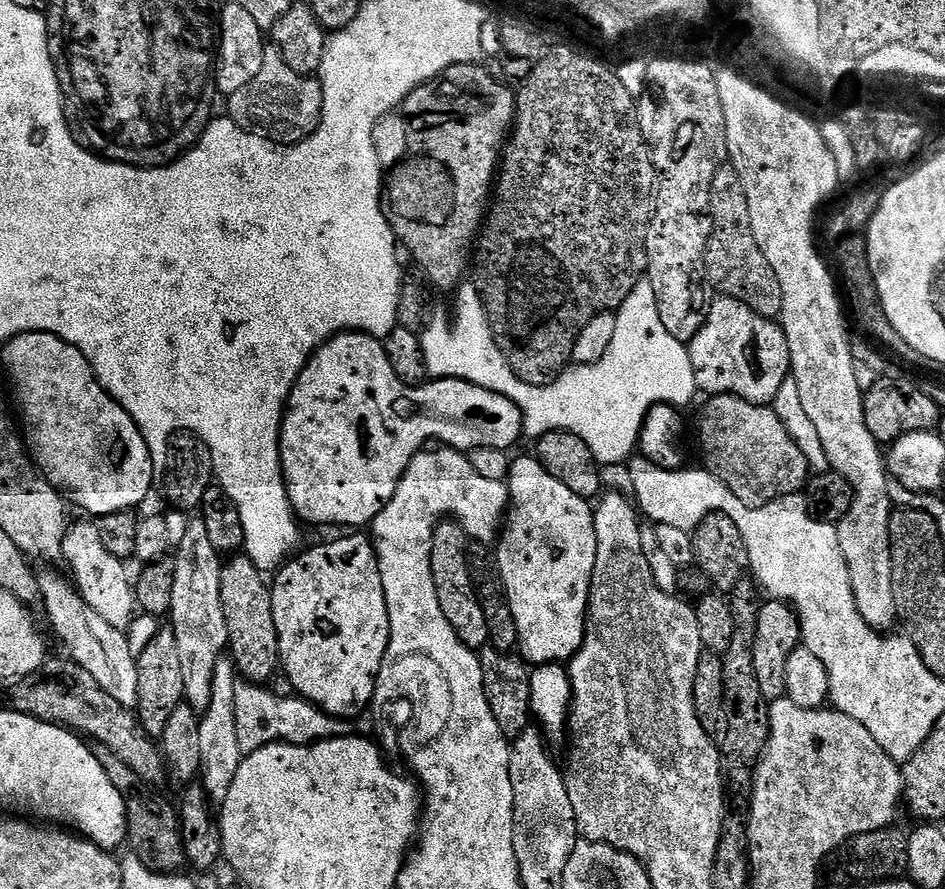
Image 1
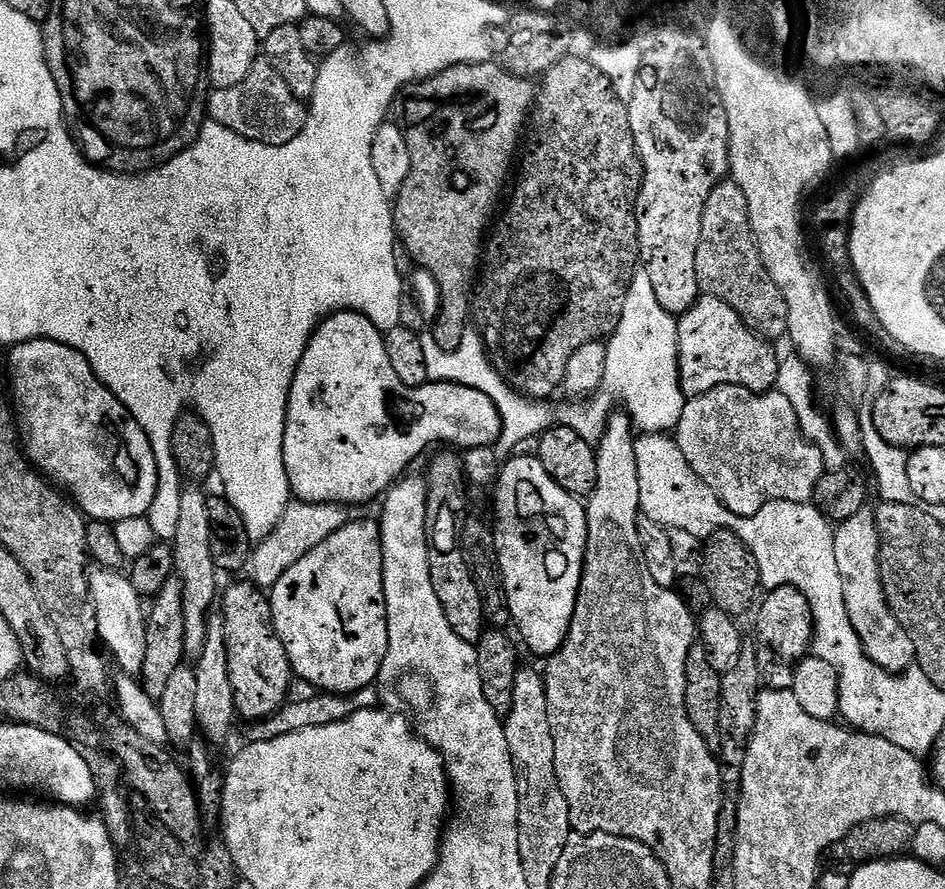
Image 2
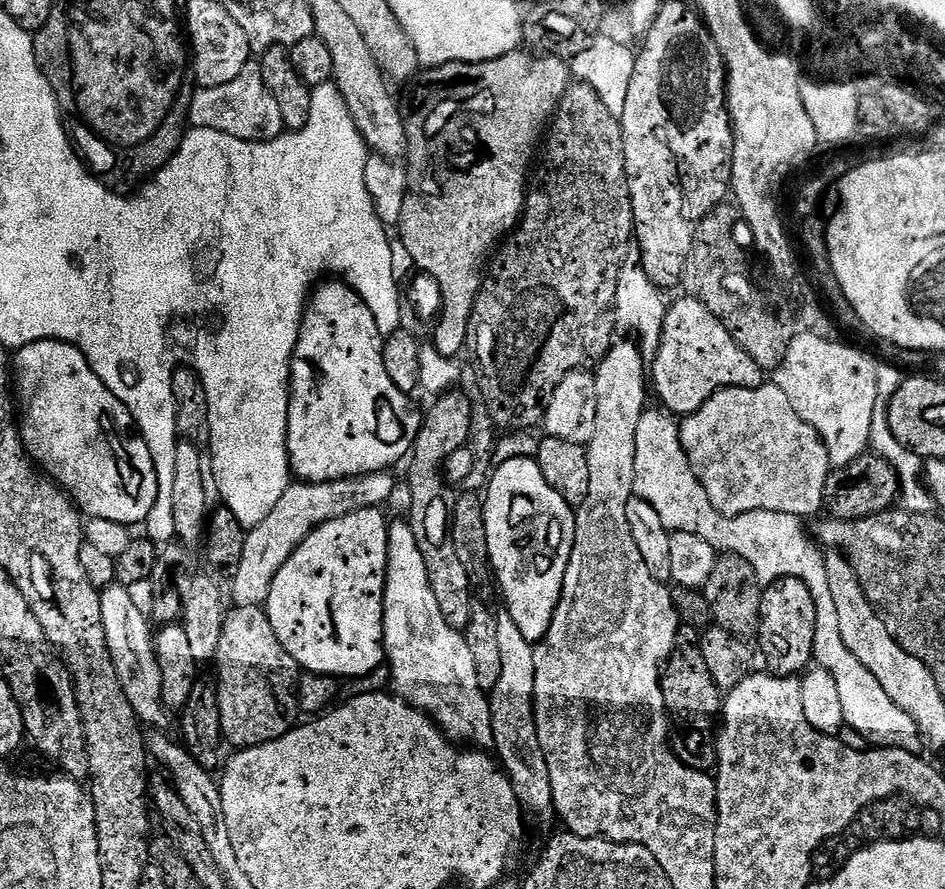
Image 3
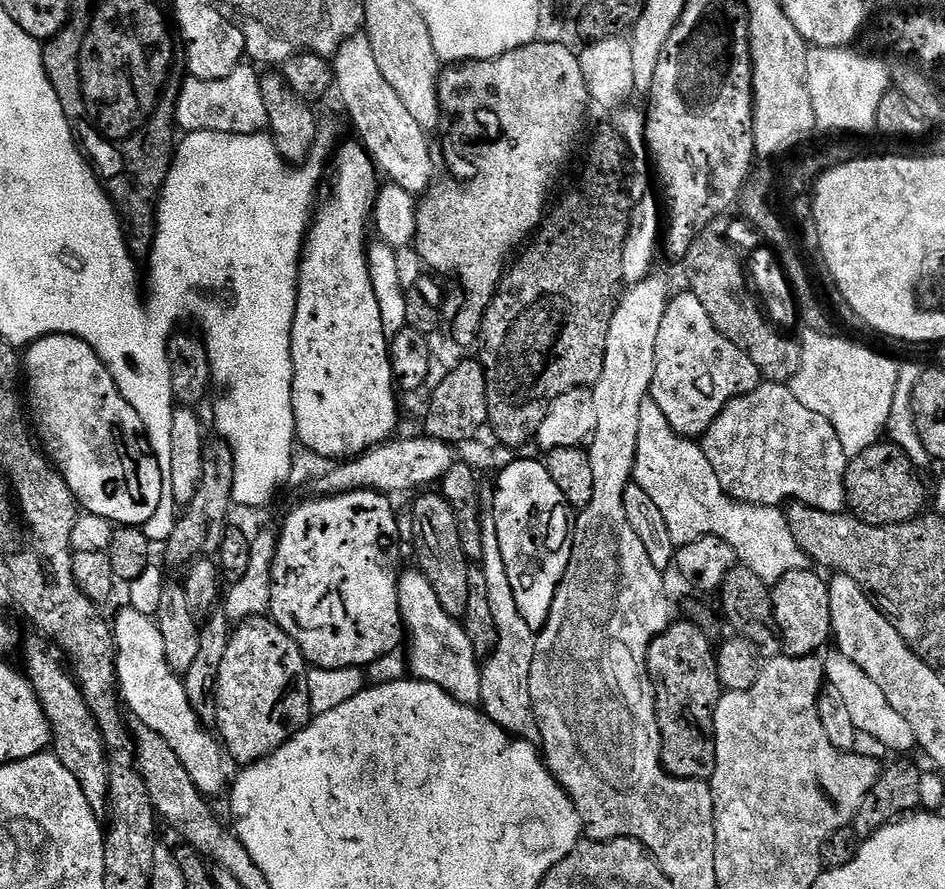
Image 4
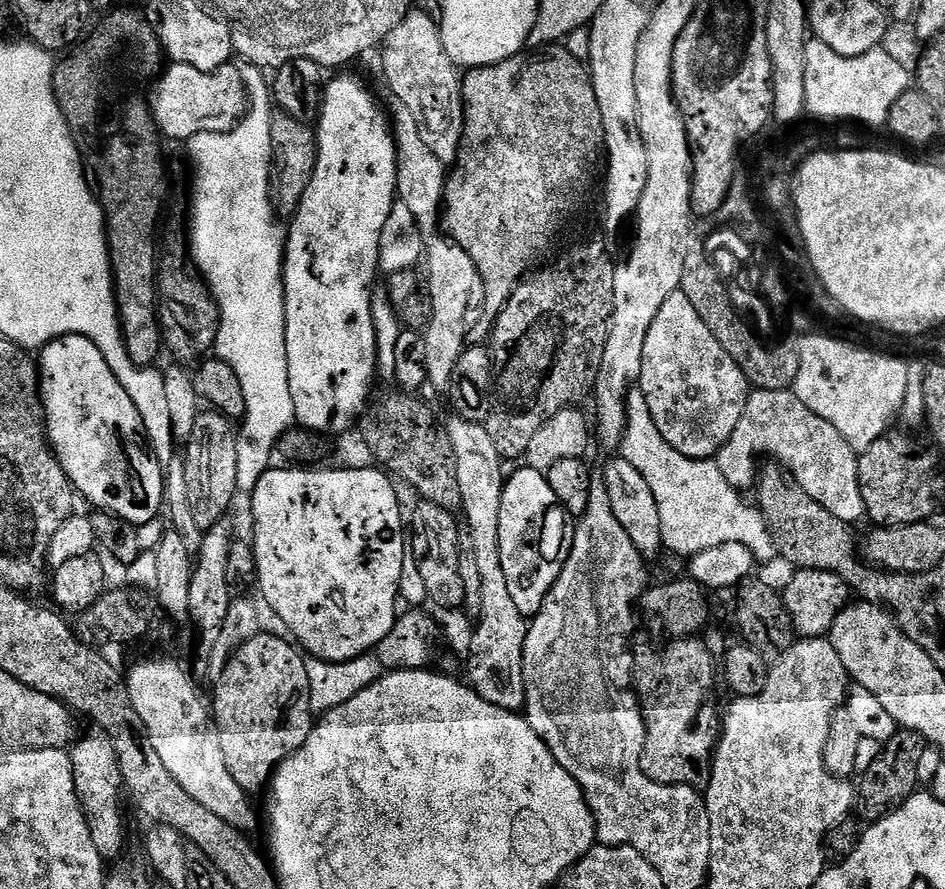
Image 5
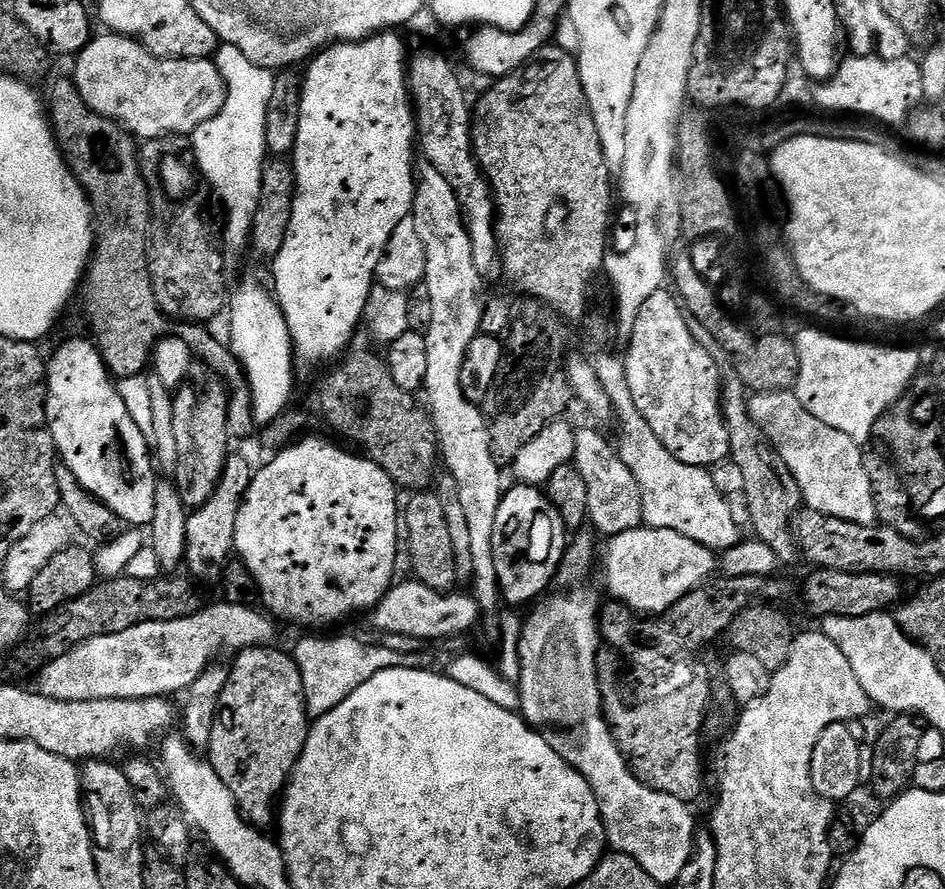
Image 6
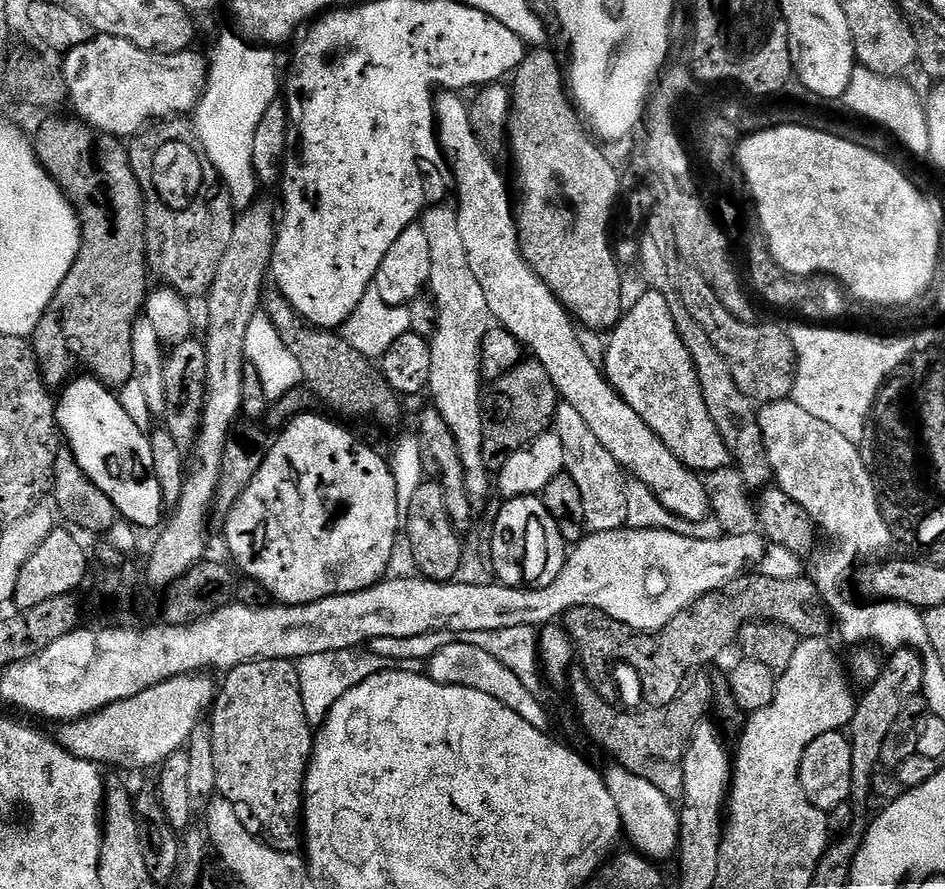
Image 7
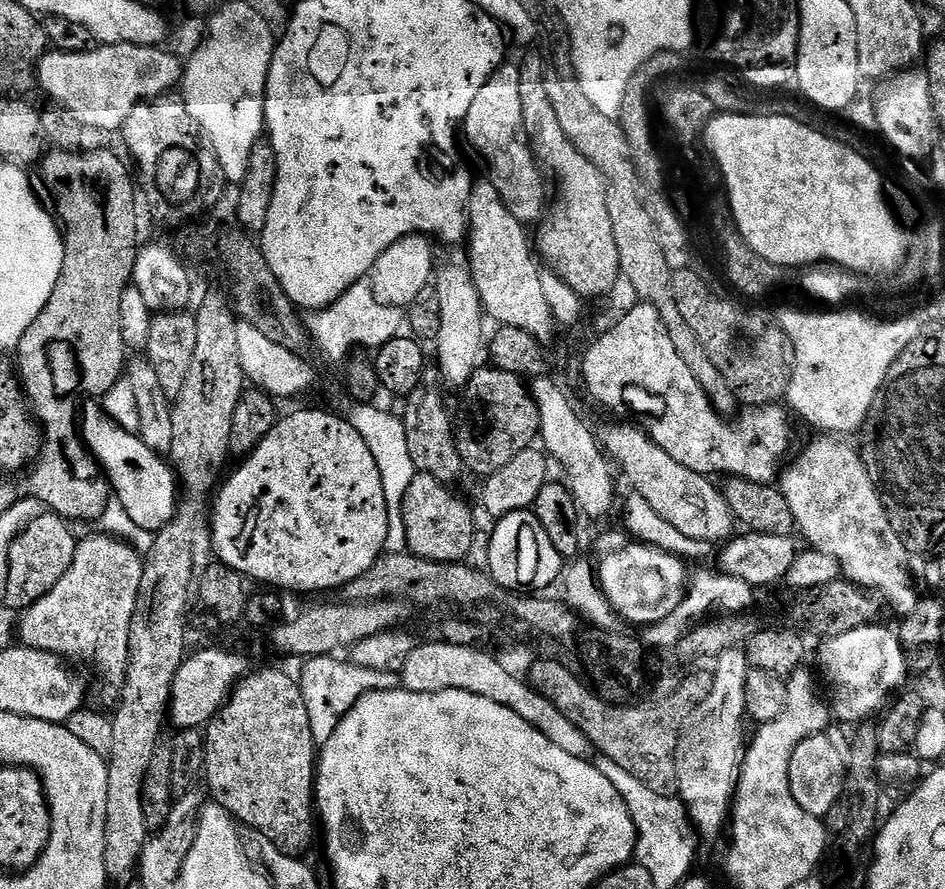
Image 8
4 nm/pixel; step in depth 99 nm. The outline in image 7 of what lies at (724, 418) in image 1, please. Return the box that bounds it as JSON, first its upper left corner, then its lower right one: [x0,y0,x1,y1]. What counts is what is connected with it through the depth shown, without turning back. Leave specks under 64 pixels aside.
[758,398,894,559]

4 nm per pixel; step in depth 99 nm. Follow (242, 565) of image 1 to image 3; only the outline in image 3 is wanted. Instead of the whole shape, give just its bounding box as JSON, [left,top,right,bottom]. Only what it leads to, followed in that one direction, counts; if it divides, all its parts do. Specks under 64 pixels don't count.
[214,607,302,749]

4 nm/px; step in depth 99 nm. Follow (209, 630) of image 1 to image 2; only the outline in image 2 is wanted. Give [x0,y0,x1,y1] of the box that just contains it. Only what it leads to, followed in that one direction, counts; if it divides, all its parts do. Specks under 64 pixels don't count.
[170,486,220,659]

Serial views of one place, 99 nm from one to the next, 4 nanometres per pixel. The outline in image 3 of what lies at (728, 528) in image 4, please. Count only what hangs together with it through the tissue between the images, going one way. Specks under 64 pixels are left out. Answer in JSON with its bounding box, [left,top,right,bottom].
[636,407,830,590]

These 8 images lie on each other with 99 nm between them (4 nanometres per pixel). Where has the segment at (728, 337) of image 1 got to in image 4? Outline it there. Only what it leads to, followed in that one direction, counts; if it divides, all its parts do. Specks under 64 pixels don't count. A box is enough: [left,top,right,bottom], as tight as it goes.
[650,292,762,438]

